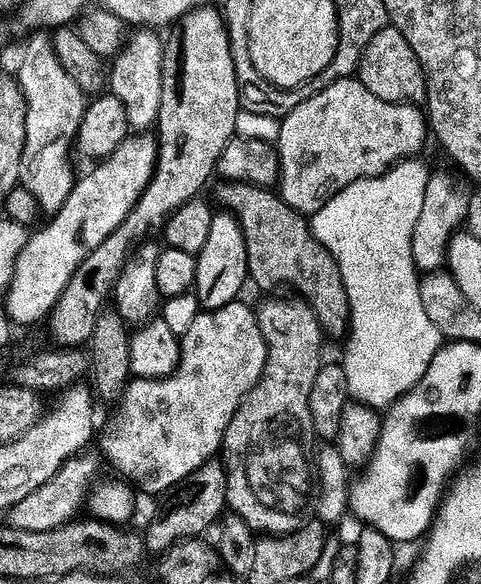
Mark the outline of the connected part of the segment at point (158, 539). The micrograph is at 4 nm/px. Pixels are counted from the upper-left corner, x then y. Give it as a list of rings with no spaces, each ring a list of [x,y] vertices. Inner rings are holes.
[[[209,462],[206,467],[199,468],[192,477],[175,493],[173,512],[165,514],[161,520],[156,520],[146,531],[146,544],[156,552],[167,553],[169,549],[181,542],[187,542],[201,535],[203,528],[214,525],[221,519],[228,503],[228,470],[223,463]]]

